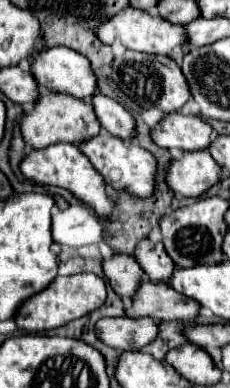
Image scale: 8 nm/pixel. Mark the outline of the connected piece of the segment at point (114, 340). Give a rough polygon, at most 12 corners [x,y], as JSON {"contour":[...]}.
{"contour":[[150,317],[100,319],[96,335],[116,351],[140,351],[156,337]]}

